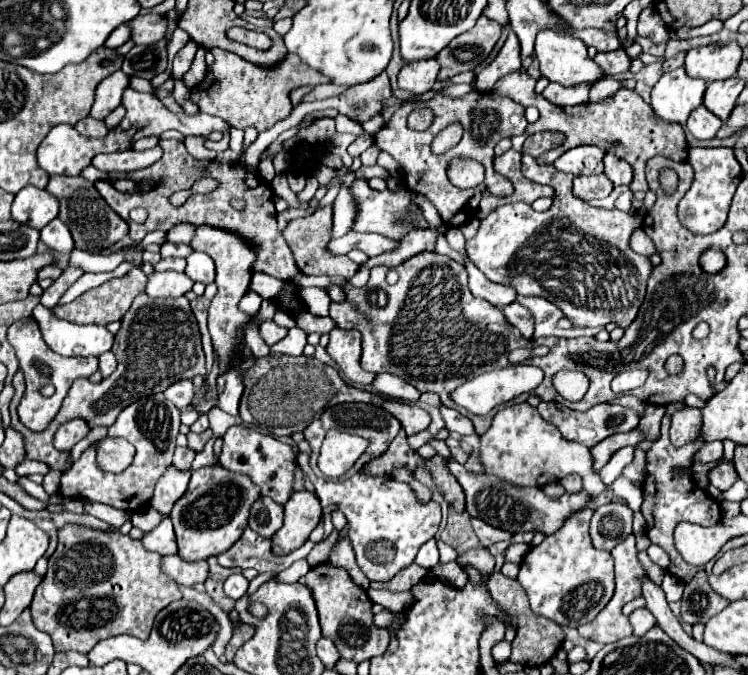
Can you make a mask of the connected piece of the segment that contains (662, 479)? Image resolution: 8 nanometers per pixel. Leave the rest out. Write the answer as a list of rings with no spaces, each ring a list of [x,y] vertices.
[[[672,402],[666,406],[666,414],[662,418],[662,434],[660,440],[656,440],[648,450],[646,450],[646,480],[642,482],[642,506],[640,512],[644,514],[646,520],[646,532],[652,540],[652,544],[658,544],[660,548],[664,548],[670,556],[672,566],[668,568],[672,574],[678,574],[682,580],[690,580],[696,574],[696,568],[690,566],[688,562],[682,560],[682,556],[678,554],[678,550],[674,548],[674,528],[680,522],[692,522],[692,524],[700,524],[700,526],[712,526],[716,522],[720,522],[720,504],[710,498],[706,492],[702,492],[694,480],[690,476],[678,476],[674,474],[676,468],[690,468],[694,462],[694,454],[704,446],[704,438],[702,434],[698,434],[698,438],[692,444],[686,446],[672,446],[670,438],[668,438],[668,428],[670,428],[670,420],[672,414],[680,408],[684,408],[684,402]]]

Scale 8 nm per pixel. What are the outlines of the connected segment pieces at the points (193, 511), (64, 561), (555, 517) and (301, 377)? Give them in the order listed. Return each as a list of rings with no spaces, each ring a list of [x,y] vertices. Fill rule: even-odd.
[[[218,464],[200,468],[200,470],[192,470],[188,494],[184,494],[184,498],[180,498],[180,502],[176,502],[176,506],[172,508],[172,514],[170,514],[170,520],[174,524],[174,532],[178,538],[180,558],[184,558],[188,562],[196,562],[196,560],[206,560],[208,556],[218,556],[218,554],[226,552],[242,536],[244,528],[248,526],[250,508],[258,498],[260,498],[260,486],[256,486],[246,474],[226,470]]]
[[[64,526],[58,532],[58,548],[48,560],[48,572],[30,604],[34,626],[50,634],[56,652],[76,650],[88,654],[96,642],[118,634],[146,640],[156,614],[182,598],[178,584],[162,572],[160,560],[140,540],[120,532]],[[82,598],[90,604],[82,604]],[[98,600],[106,604],[94,604]]]
[[[448,460],[450,472],[456,476],[460,486],[464,488],[466,494],[466,512],[472,518],[478,518],[494,528],[502,528],[510,534],[518,532],[542,532],[546,536],[558,532],[562,524],[572,518],[576,512],[584,510],[590,502],[592,496],[582,492],[576,494],[562,494],[560,498],[550,498],[542,492],[542,488],[526,488],[526,486],[514,486],[510,482],[504,482],[496,476],[490,474],[474,474],[468,472],[462,464],[456,460]]]
[[[268,354],[264,358],[256,358],[254,366],[244,372],[242,380],[244,380],[244,392],[240,398],[242,422],[252,424],[258,430],[262,430],[274,438],[292,436],[294,432],[304,432],[304,428],[312,420],[320,418],[320,414],[328,406],[342,404],[342,402],[368,402],[368,404],[382,406],[384,410],[388,410],[390,414],[394,414],[400,420],[400,424],[408,436],[426,430],[432,422],[430,414],[424,408],[418,408],[418,406],[406,404],[406,402],[398,402],[398,400],[390,400],[390,398],[348,386],[340,378],[338,370],[334,370],[332,366],[326,366],[324,362],[320,362],[316,358],[308,358],[308,356],[276,358],[276,356]]]

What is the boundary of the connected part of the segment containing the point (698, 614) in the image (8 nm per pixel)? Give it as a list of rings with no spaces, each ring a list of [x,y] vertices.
[[[698,572],[684,588],[682,596],[682,620],[688,624],[706,624],[712,616],[722,612],[728,600],[716,594],[708,584],[708,574]]]

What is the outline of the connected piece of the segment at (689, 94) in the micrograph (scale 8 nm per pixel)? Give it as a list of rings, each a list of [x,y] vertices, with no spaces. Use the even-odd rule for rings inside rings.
[[[684,66],[672,70],[672,72],[666,72],[658,82],[656,86],[652,88],[652,110],[656,112],[658,118],[666,120],[666,122],[678,122],[678,124],[684,124],[690,116],[690,112],[694,108],[698,108],[704,100],[704,92],[706,92],[706,82],[700,80],[700,78],[692,78],[686,74]]]

